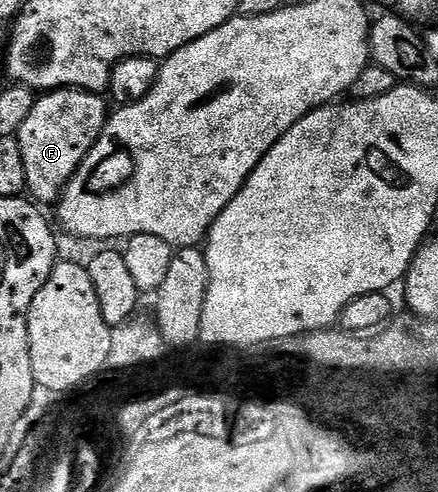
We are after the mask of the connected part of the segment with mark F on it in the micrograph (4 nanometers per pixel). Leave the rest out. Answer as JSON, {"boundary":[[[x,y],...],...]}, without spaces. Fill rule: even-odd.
{"boundary":[[[55,89],[43,92],[35,100],[28,119],[24,119],[24,127],[16,134],[20,155],[24,155],[26,193],[35,202],[57,202],[62,188],[101,135],[108,116],[106,105],[108,101],[103,94],[89,93],[86,89]]]}

